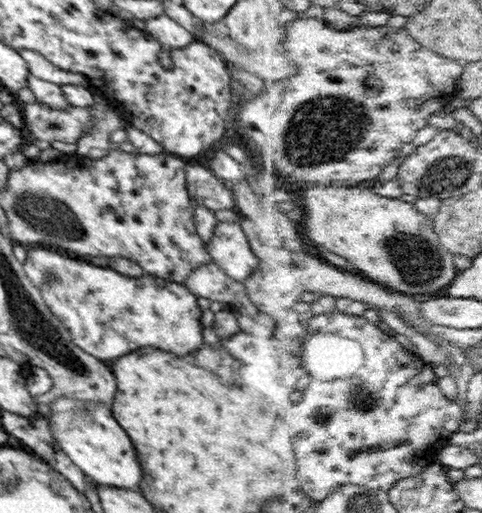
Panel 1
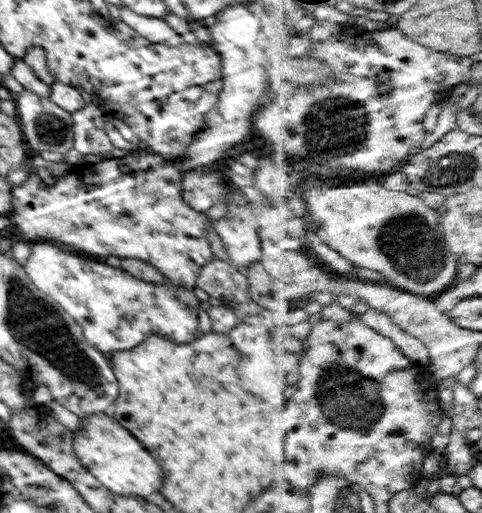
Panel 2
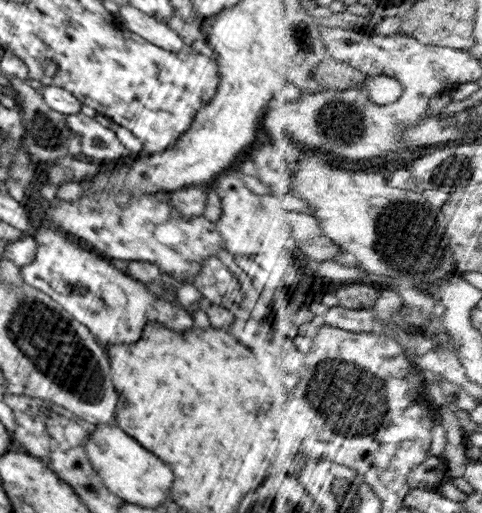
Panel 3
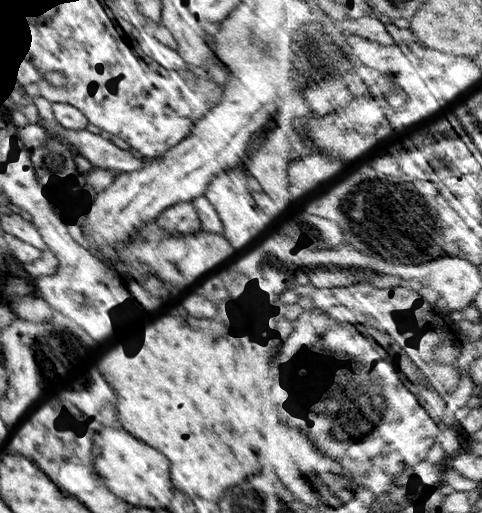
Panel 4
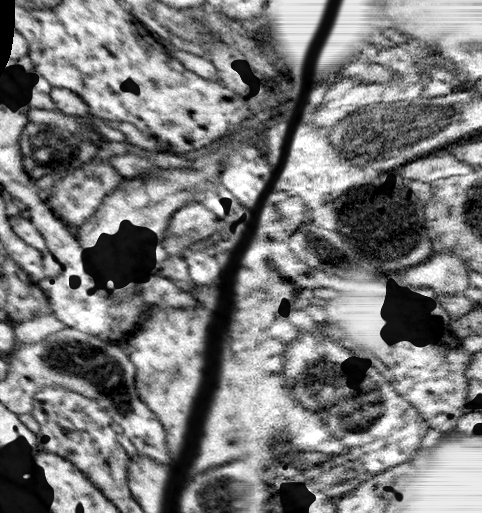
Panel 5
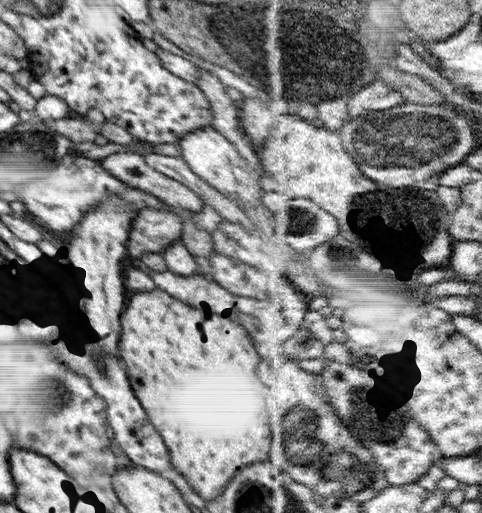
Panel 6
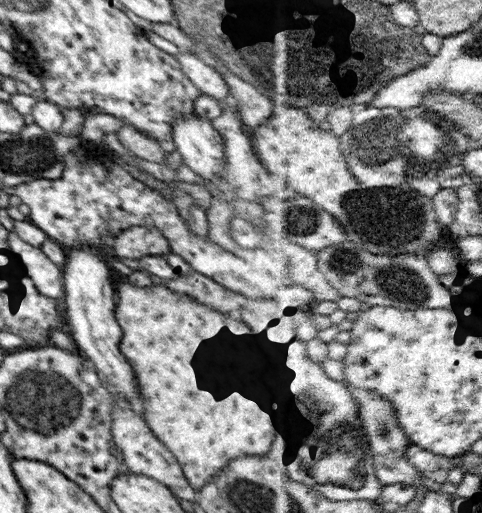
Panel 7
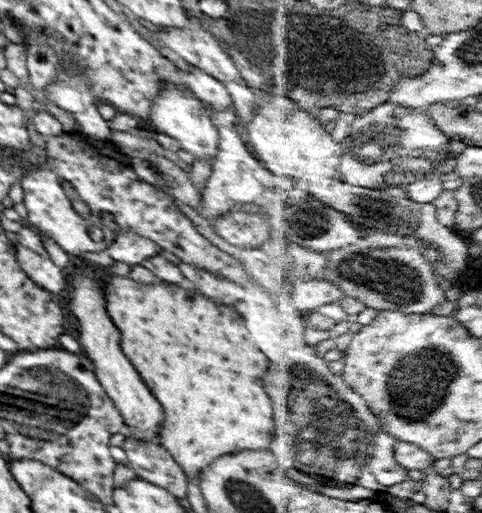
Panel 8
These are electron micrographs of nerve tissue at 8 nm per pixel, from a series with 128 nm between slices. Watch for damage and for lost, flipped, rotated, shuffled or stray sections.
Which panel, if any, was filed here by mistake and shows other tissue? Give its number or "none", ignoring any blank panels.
none

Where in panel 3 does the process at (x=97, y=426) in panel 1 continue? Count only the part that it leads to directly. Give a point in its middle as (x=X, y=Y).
(x=142, y=479)

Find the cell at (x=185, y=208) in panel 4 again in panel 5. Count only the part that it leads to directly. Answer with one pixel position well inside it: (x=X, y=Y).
(x=194, y=222)

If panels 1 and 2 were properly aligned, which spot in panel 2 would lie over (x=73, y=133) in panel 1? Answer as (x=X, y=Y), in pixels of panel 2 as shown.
(x=72, y=135)

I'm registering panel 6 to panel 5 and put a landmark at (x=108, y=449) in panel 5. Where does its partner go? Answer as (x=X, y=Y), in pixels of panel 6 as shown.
(x=87, y=442)

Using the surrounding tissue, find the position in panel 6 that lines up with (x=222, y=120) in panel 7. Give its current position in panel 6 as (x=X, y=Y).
(x=217, y=121)

